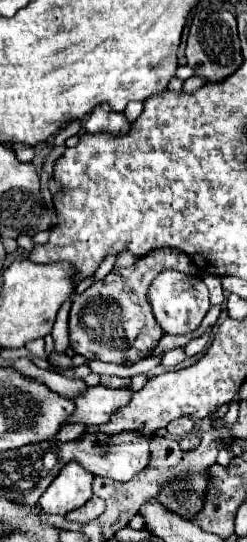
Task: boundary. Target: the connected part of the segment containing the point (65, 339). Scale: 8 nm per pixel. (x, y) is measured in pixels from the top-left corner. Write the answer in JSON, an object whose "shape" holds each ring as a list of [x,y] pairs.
{"shape":[[[73,293],[71,297],[61,305],[59,313],[57,313],[57,321],[53,325],[53,339],[55,339],[55,351],[63,353],[69,345],[69,309],[71,309],[71,301],[73,301]]]}

